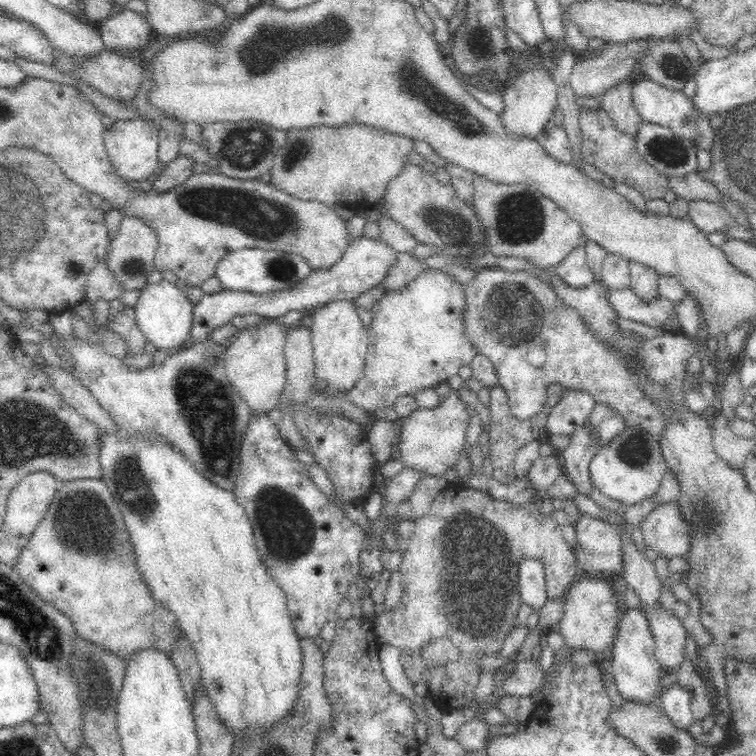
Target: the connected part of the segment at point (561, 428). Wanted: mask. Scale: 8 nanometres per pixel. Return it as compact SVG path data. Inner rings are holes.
M564 389L560 400L552 407L544 429L545 436L570 437L582 428L593 411L596 401L588 391Z

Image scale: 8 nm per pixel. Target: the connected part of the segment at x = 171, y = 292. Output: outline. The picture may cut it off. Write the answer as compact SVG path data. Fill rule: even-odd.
M164 280L159 284L148 284L140 291L140 297L133 309L144 338L158 350L180 349L184 340L189 338L193 304L186 300L186 296L174 284Z

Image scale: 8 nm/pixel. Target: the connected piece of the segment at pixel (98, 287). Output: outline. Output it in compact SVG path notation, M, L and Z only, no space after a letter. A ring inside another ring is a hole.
M106 261L96 262L87 278L85 300L92 304L100 300L110 303L119 299L122 294L122 287L111 274Z

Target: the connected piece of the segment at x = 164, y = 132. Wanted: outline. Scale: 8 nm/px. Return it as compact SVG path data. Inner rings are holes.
M165 117L159 119L157 129L159 130L158 159L166 166L181 156L184 126L176 119Z

